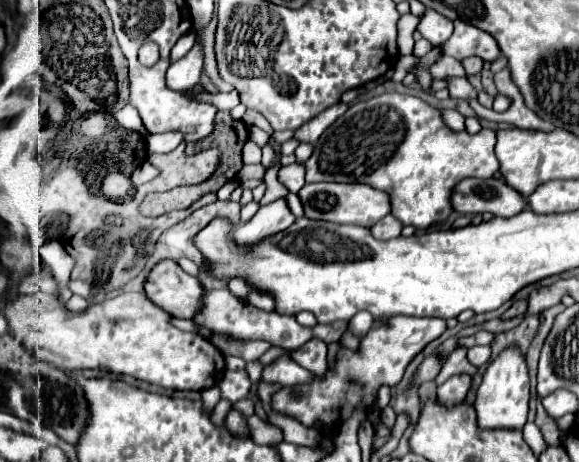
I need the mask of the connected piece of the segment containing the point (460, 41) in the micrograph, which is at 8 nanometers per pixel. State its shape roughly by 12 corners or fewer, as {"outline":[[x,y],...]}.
{"outline":[[456,19],[452,37],[442,45],[458,61],[478,55],[500,57],[496,39]]}

